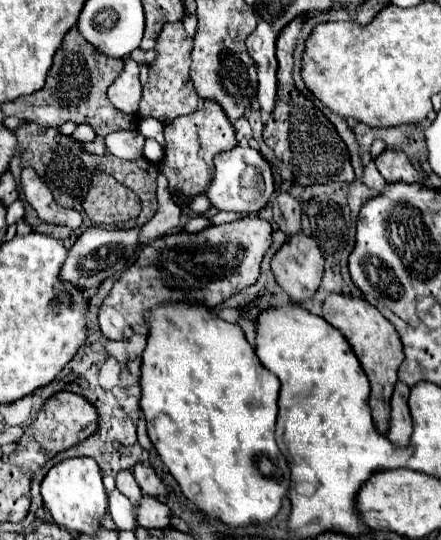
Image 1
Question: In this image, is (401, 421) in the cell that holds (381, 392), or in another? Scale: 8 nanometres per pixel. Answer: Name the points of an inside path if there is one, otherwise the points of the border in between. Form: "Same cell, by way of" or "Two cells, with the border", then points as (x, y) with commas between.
Two cells, with the border (387, 436), (388, 431), (390, 430), (391, 421), (391, 398), (394, 394), (396, 383), (399, 380)

